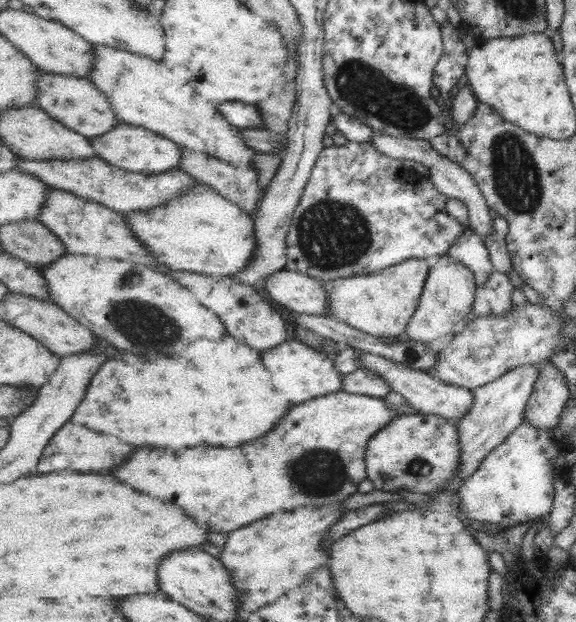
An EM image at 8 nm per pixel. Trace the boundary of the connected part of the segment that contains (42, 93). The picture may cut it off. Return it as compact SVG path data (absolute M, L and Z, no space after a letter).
M42 71L37 86L39 97L36 105L47 110L51 117L63 122L63 125L85 134L88 138L101 137L122 123L106 93L103 93L89 78L61 76Z

